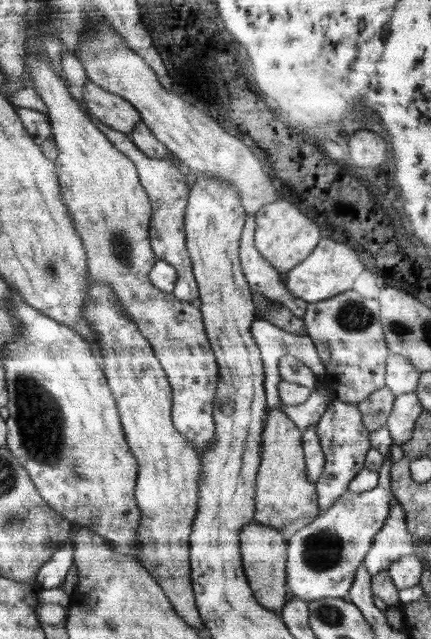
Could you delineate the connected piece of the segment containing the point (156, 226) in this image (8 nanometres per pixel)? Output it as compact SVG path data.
M75 99L75 101L79 101L79 105L81 105L81 107L85 109L85 113L89 115L89 119L99 127L99 130L103 130L105 137L107 137L119 151L123 152L123 154L127 155L127 157L135 163L135 168L138 170L139 182L143 185L145 191L147 191L147 196L153 209L149 224L150 246L157 260L165 260L165 262L171 264L178 273L178 281L171 293L172 296L177 298L177 300L187 301L188 303L197 300L200 295L196 279L192 272L192 263L186 248L186 232L184 230L183 219L190 191L189 185L187 185L187 175L175 167L172 161L165 160L165 158L149 158L149 156L135 146L134 142L131 142L128 134L113 130L110 126L95 119L88 109L84 107L84 103L81 100Z

